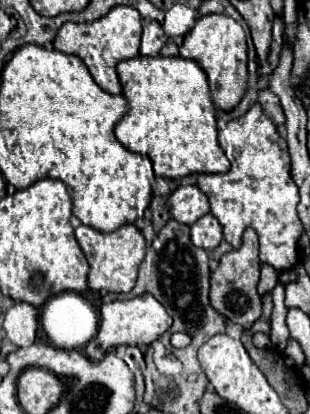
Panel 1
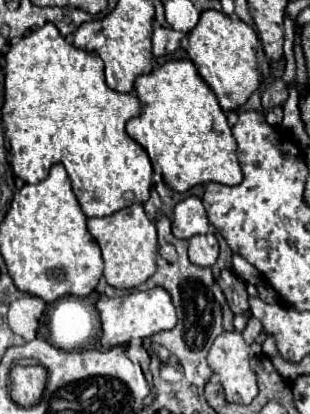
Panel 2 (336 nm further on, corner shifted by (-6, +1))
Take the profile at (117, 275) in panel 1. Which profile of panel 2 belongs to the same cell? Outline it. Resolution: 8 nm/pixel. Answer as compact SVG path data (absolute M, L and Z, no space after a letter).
M140 203L124 207L108 217L88 219L88 231L92 233L92 237L98 241L102 249L104 277L112 287L134 289L142 285L154 273L156 255L158 255L156 225L154 221L146 217L144 207Z

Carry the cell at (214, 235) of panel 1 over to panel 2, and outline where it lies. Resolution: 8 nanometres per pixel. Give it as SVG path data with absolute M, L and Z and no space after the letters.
M206 233L206 235L194 235L190 241L190 247L188 247L188 255L190 255L190 261L198 267L212 267L218 259L218 241L212 233Z

